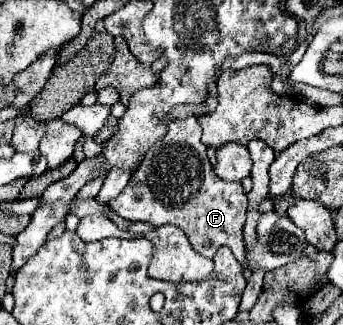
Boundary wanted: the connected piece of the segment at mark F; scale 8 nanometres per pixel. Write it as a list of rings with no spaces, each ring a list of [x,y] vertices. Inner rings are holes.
[[[197,117],[171,121],[167,135],[163,135],[145,154],[139,169],[131,175],[127,187],[117,199],[109,201],[109,207],[123,219],[143,221],[153,227],[177,225],[183,233],[189,233],[189,243],[203,257],[213,257],[221,245],[227,245],[239,263],[245,257],[243,225],[247,195],[241,183],[223,181],[211,169],[201,143],[201,127]]]

